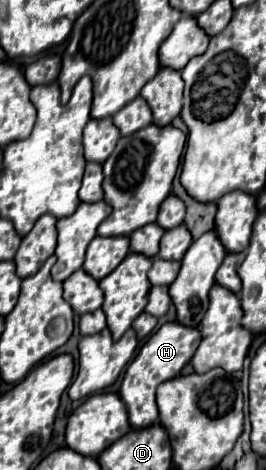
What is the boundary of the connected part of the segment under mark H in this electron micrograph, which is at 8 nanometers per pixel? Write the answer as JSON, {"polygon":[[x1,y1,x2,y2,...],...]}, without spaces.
{"polygon":[[164,323,156,333,150,335,150,339,138,351,134,361,128,365,122,379,122,387,120,387,120,397,126,403,132,427,136,429,150,427,152,423,158,421,158,407,154,401,156,387,168,379,174,379,182,371,182,367,192,359,194,351,198,349,200,339,202,337,198,329,186,327,180,323]]}

